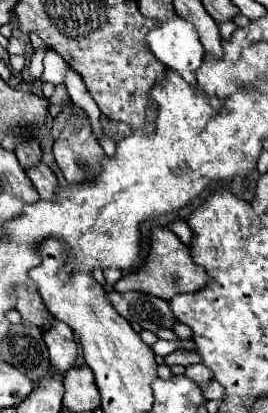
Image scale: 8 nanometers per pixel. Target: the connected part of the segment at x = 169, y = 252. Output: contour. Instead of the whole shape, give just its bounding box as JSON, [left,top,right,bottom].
[113,227,209,301]

